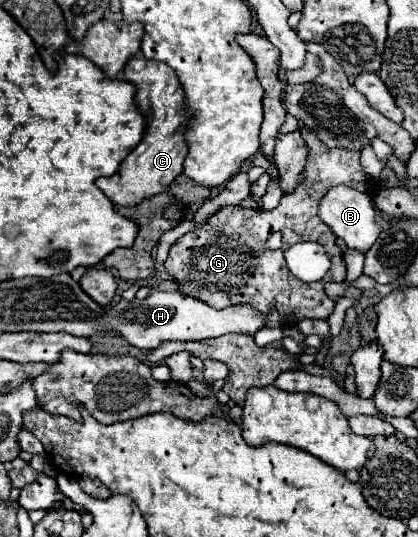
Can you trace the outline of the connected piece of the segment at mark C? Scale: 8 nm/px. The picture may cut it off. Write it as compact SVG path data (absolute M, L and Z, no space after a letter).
M137 55L125 65L123 79L135 85L135 101L145 117L145 135L141 143L123 159L117 173L111 177L99 177L95 185L115 205L133 207L139 205L143 199L169 191L171 183L183 173L183 159L187 155L183 123L187 115L183 105L183 87L177 75L167 65L147 61L141 55Z

